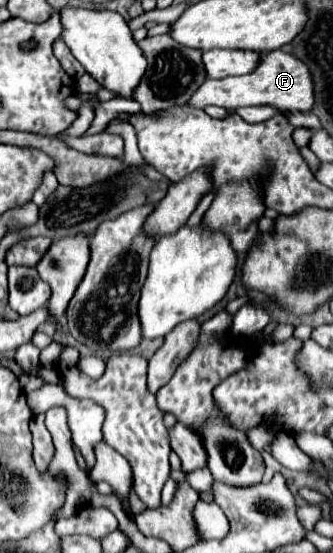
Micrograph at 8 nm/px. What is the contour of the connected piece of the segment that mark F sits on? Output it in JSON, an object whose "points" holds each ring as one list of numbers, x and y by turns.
{"points":[[275,49,269,53,263,53,259,59,259,65,255,71,247,75,237,77,225,77,225,79,207,79,189,101,195,107,205,105,219,105,225,109,237,109,245,105,275,105,281,113,285,111,311,111,313,105,313,81,309,79,309,69,305,63,299,63,297,57]]}

